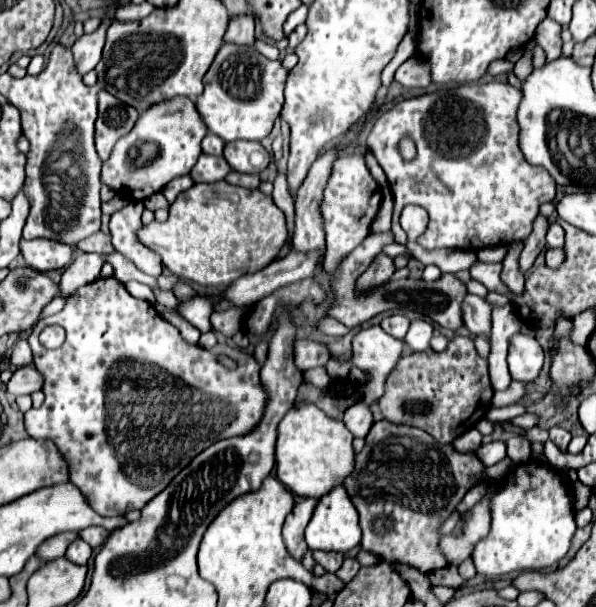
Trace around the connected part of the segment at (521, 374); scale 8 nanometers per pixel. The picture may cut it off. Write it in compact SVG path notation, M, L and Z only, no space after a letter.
M514 334L508 346L508 366L514 380L534 382L544 364L544 352L534 336Z

